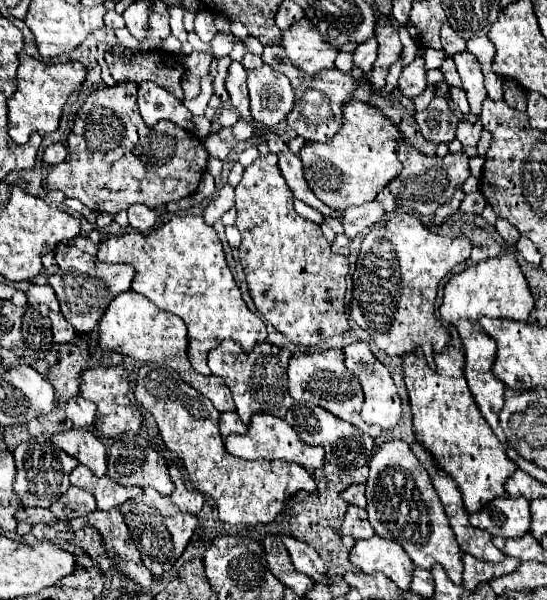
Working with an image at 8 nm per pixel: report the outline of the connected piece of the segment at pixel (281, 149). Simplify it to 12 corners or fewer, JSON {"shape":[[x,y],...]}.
{"shape":[[267,133],[269,151],[279,157],[281,175],[297,199],[325,217],[341,213],[315,197],[303,179],[299,155]]}

